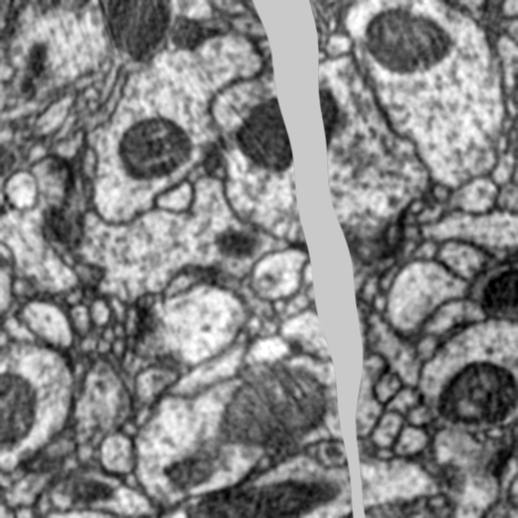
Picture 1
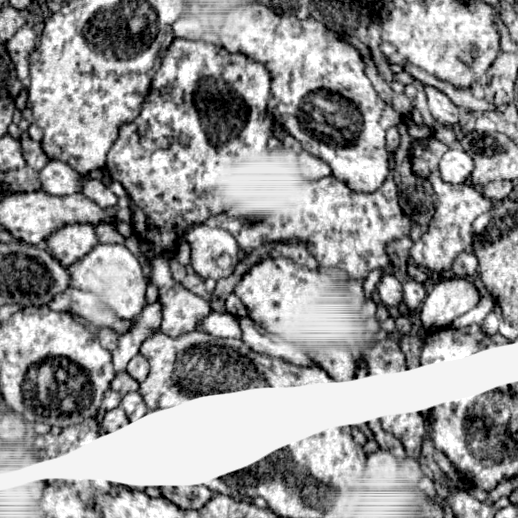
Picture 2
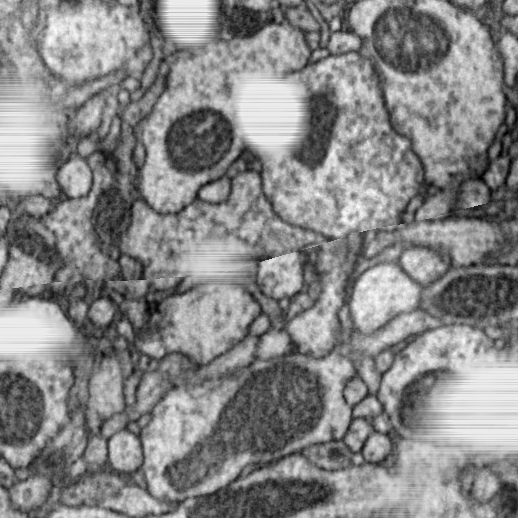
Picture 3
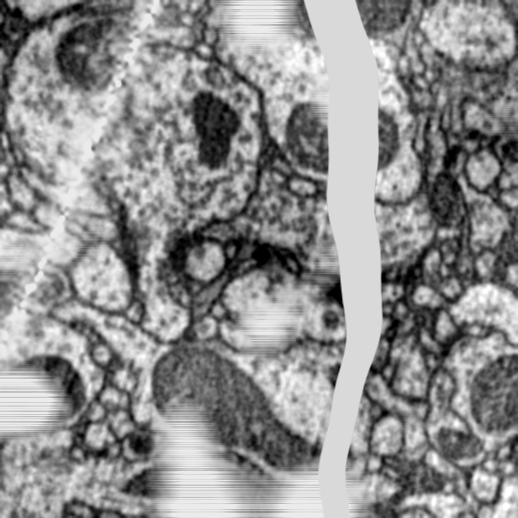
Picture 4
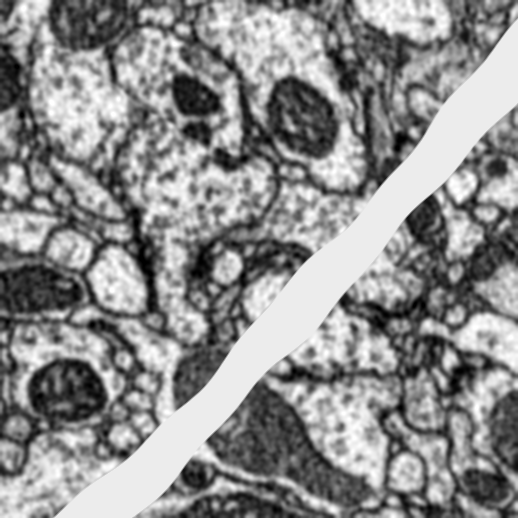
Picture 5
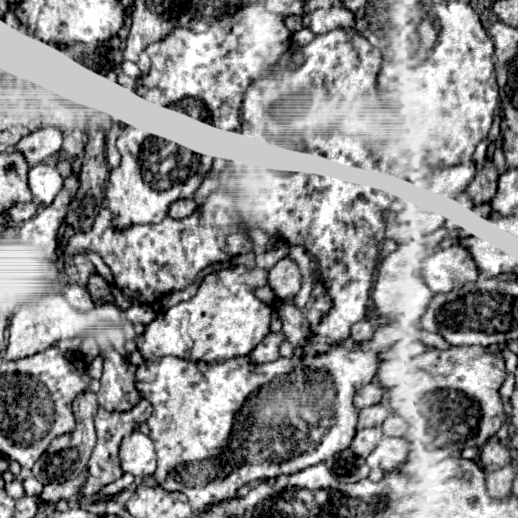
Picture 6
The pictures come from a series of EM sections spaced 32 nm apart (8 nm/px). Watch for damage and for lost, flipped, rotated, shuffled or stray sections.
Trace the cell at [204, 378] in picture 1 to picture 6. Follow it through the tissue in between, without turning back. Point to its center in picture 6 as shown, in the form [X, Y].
[267, 350]

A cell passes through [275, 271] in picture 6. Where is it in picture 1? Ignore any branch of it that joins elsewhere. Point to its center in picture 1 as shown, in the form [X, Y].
[276, 275]

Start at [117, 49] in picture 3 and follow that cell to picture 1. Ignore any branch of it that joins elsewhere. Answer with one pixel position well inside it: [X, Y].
[52, 45]

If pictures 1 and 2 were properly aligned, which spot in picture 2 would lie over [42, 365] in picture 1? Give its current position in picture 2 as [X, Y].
[451, 346]

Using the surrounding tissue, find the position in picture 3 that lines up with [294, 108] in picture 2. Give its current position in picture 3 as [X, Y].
[235, 131]

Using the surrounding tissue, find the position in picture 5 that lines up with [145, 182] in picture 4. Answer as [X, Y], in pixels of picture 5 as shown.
[159, 186]

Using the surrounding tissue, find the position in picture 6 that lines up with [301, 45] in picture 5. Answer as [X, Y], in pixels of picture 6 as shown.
[175, 66]

